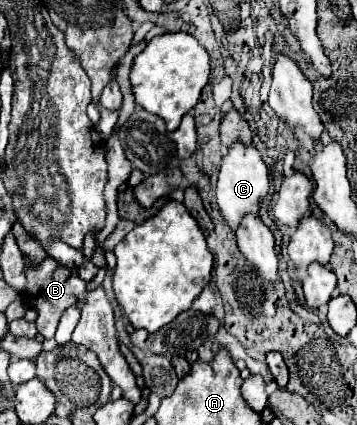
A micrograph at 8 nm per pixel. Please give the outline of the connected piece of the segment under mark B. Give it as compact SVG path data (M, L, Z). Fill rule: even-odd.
M24 256L24 274L26 274L26 288L22 292L22 296L26 298L28 306L36 310L36 328L44 338L54 338L56 326L60 316L72 306L80 310L80 322L74 330L74 342L82 344L86 348L90 348L92 352L96 352L102 368L106 370L106 374L110 376L110 380L122 388L122 396L128 398L130 402L138 404L140 402L140 388L136 386L136 376L132 374L126 358L120 352L120 344L116 338L116 328L114 328L114 312L112 306L104 294L102 286L96 286L92 290L88 290L88 282L84 282L78 276L78 270L70 270L66 266L62 266L58 260L46 256L40 264L34 264L28 256ZM32 290L34 290L34 300L32 300Z

